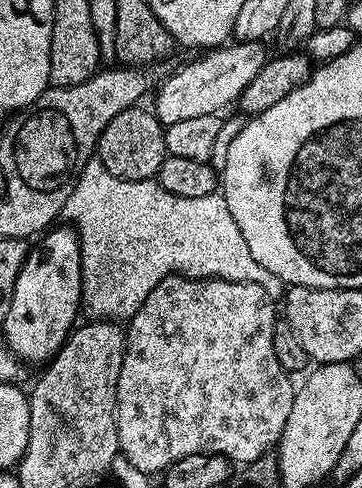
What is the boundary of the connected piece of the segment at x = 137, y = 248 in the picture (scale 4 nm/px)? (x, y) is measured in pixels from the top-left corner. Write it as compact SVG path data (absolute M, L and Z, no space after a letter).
M92 157L83 166L83 172L79 175L75 188L71 196L67 198L65 215L72 219L68 220L79 232L79 252L81 253L81 269L83 270L83 298L81 303L86 310L88 307L95 314L92 316L96 320L130 320L131 316L137 313L137 309L141 309L145 297L149 297L149 293L153 293L153 289L157 284L172 273L185 275L189 279L228 279L238 283L261 285L261 289L265 289L265 293L269 293L273 297L284 294L285 284L283 280L278 279L273 273L269 273L269 269L265 269L265 265L261 265L261 261L257 261L257 257L253 257L253 253L249 253L249 245L245 245L245 237L241 237L241 229L237 229L237 221L233 221L233 213L229 213L229 205L223 200L222 194L216 193L205 197L181 197L180 195L174 195L171 191L166 191L155 179L118 179L113 177L113 173L109 173L109 169L105 169L105 165L98 157Z

